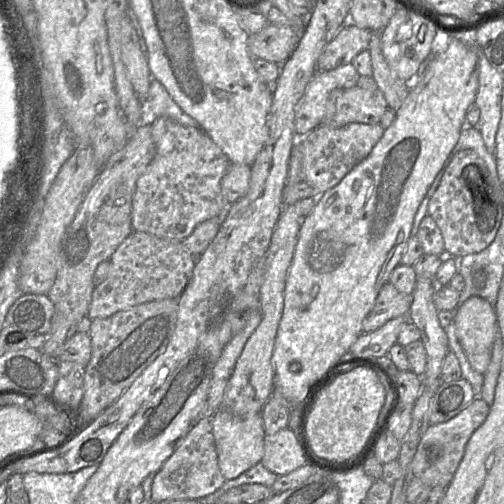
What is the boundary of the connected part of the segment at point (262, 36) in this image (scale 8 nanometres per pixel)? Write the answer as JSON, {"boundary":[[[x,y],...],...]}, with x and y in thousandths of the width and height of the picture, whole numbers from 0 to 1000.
{"boundary":[[[532,48],[508,67],[494,69],[492,97],[502,115],[516,115],[548,127],[562,127],[579,107],[595,81],[597,63],[585,63],[573,52]]]}

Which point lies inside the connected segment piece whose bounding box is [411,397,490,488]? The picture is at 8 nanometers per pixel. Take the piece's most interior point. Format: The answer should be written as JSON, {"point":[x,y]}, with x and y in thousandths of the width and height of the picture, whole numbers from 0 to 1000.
{"point":[873,893]}

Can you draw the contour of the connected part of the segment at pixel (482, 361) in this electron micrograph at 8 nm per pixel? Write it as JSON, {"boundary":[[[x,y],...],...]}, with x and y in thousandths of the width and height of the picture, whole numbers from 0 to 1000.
{"boundary":[[[935,587],[903,621],[901,643],[929,718],[944,738],[960,742],[990,661],[980,609],[954,589]]]}

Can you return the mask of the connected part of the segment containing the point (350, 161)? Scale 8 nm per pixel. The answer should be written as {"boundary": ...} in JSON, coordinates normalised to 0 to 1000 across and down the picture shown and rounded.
{"boundary":[[[694,244],[681,252],[633,248],[585,280],[601,310],[601,357],[631,379],[631,387],[665,371],[706,327],[720,319],[760,272],[764,256],[750,246]]]}

